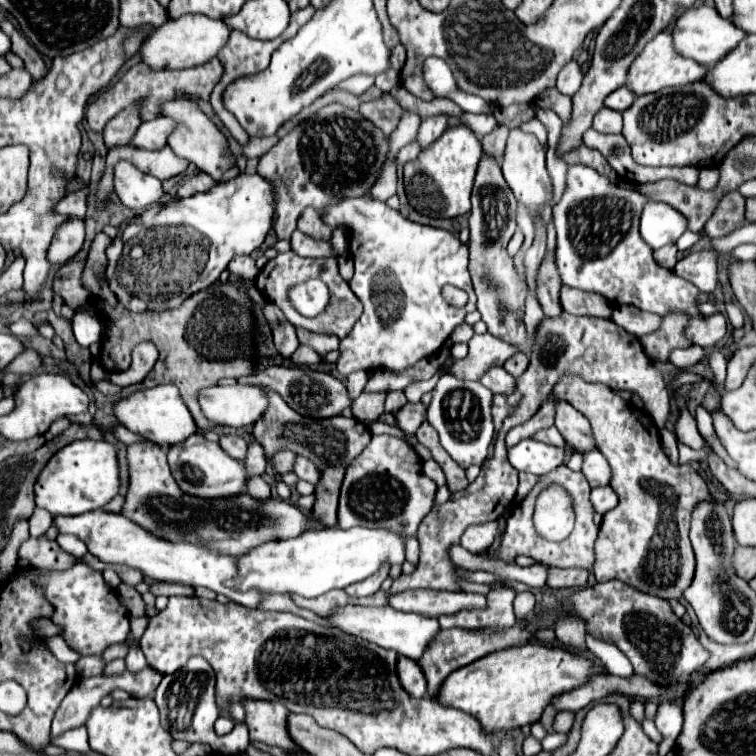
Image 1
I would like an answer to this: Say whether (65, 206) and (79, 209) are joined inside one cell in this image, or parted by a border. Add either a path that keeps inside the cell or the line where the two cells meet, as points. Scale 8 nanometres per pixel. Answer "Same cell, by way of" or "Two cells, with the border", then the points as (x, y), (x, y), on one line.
Same cell, by way of (72, 207)

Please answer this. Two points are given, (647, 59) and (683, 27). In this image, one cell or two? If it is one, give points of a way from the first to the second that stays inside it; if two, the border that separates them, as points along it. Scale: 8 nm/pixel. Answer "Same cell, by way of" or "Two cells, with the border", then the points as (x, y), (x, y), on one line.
Two cells, with the border (670, 28), (674, 50), (676, 50), (676, 52), (679, 52), (680, 56), (691, 58), (692, 60), (698, 62), (698, 64), (705, 66), (707, 69)

